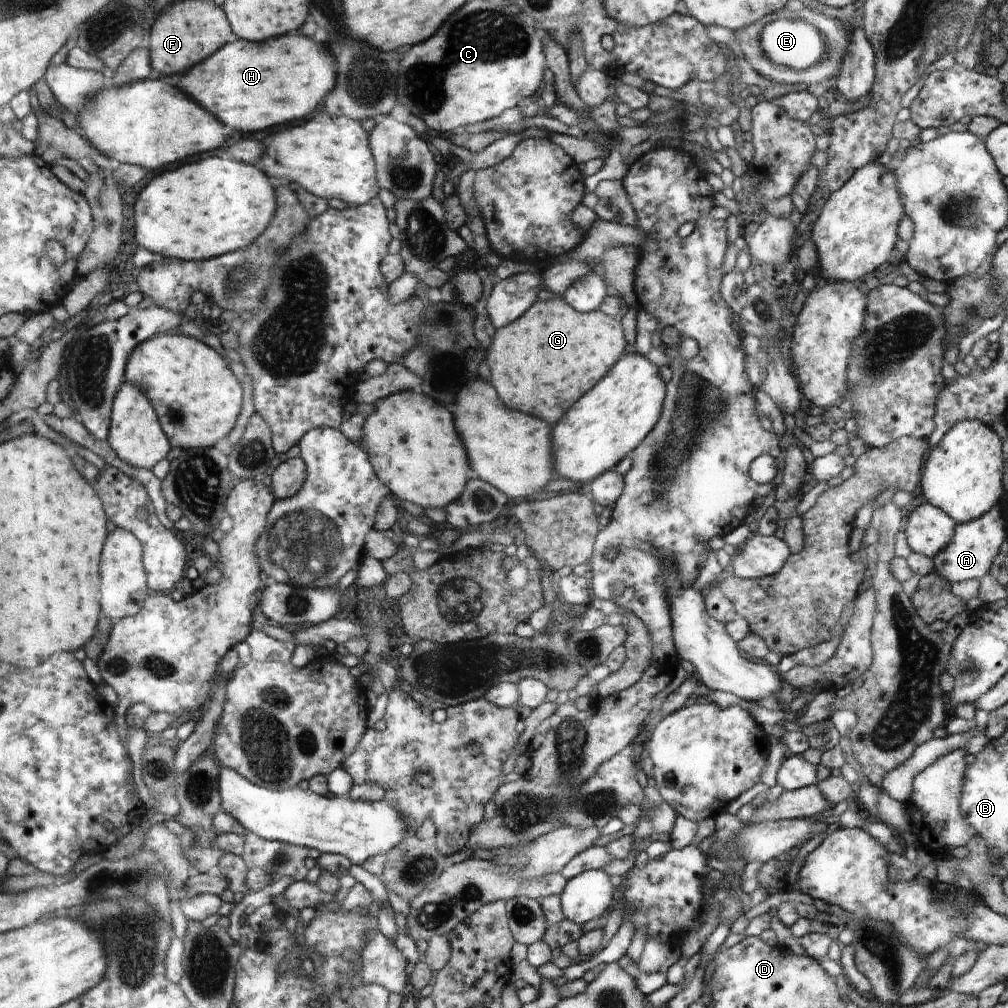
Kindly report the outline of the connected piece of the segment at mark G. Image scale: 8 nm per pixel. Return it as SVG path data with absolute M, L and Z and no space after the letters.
M562 297L546 301L538 299L531 309L522 314L526 314L526 318L518 318L518 322L513 321L510 326L496 329L485 359L492 370L492 382L498 386L498 394L502 394L502 402L506 402L506 406L512 410L522 410L556 424L566 414L566 410L592 386L596 386L624 354L626 340L618 320L602 312L580 314L572 308Z

